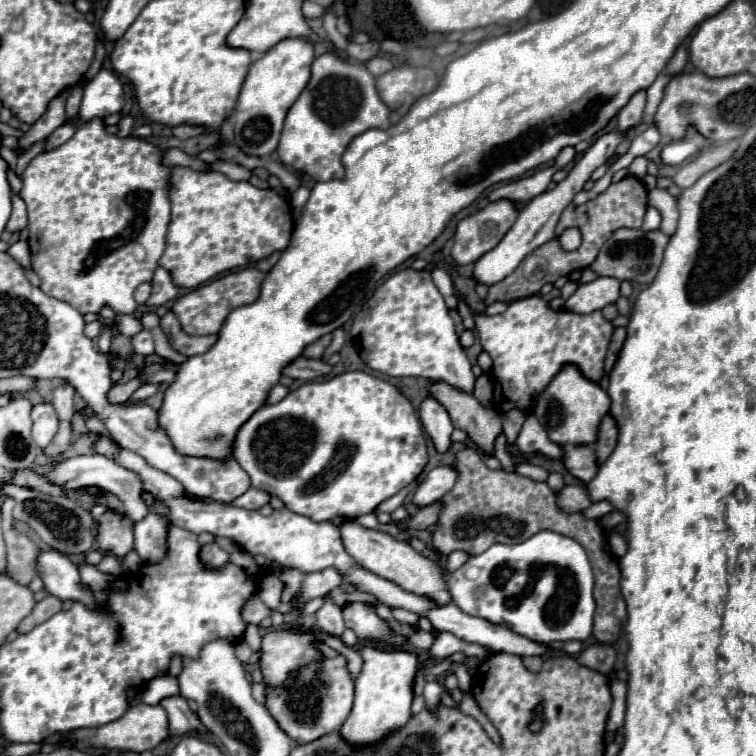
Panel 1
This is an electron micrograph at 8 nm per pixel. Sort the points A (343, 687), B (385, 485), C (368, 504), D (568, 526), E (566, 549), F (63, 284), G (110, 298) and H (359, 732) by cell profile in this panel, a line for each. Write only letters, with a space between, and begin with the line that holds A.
A
B C
D
E
F G
H

